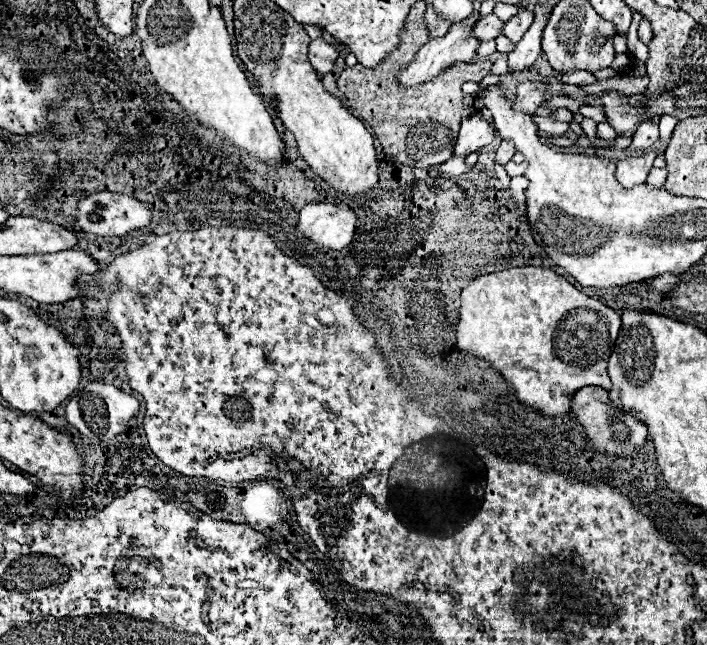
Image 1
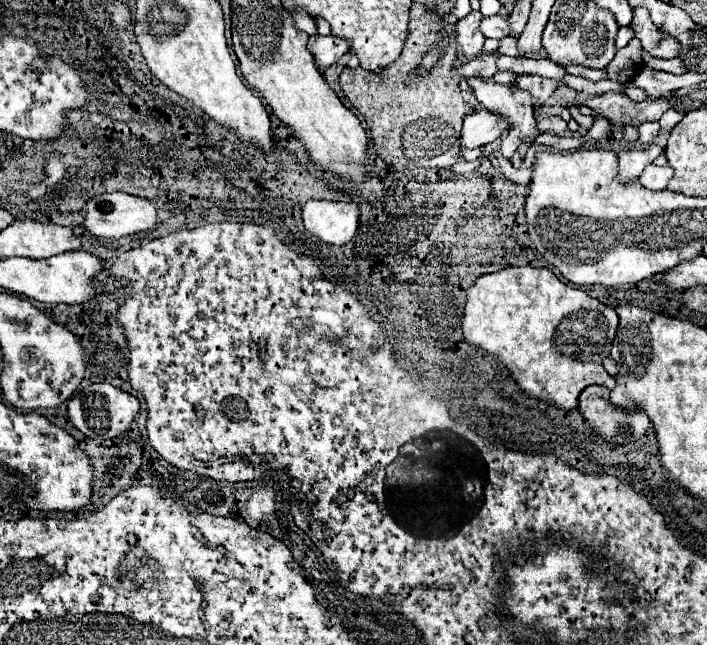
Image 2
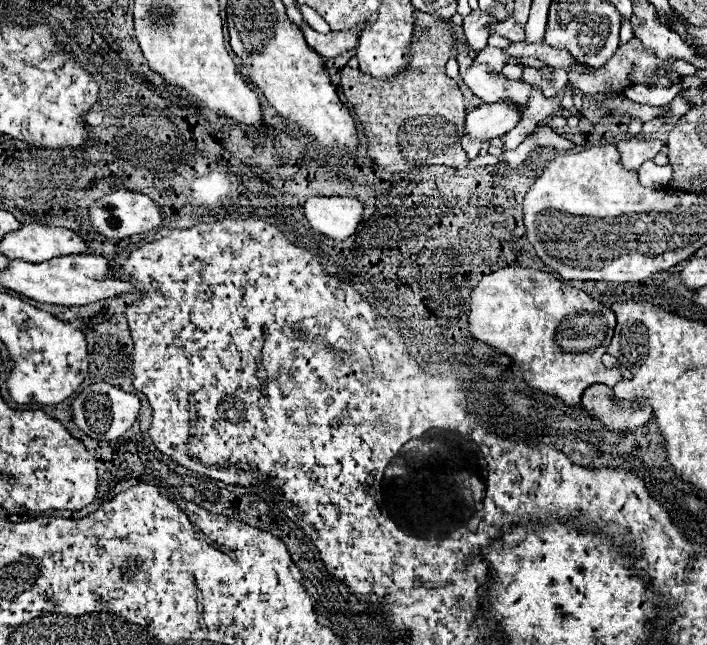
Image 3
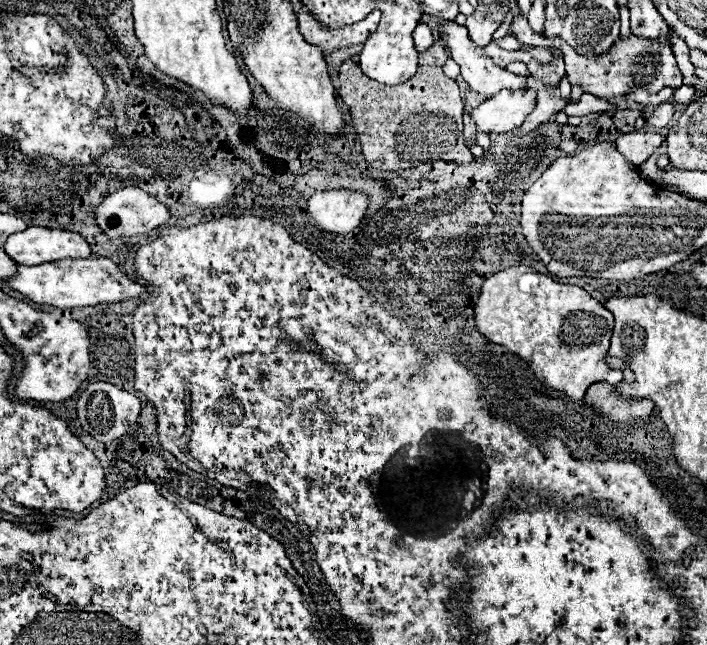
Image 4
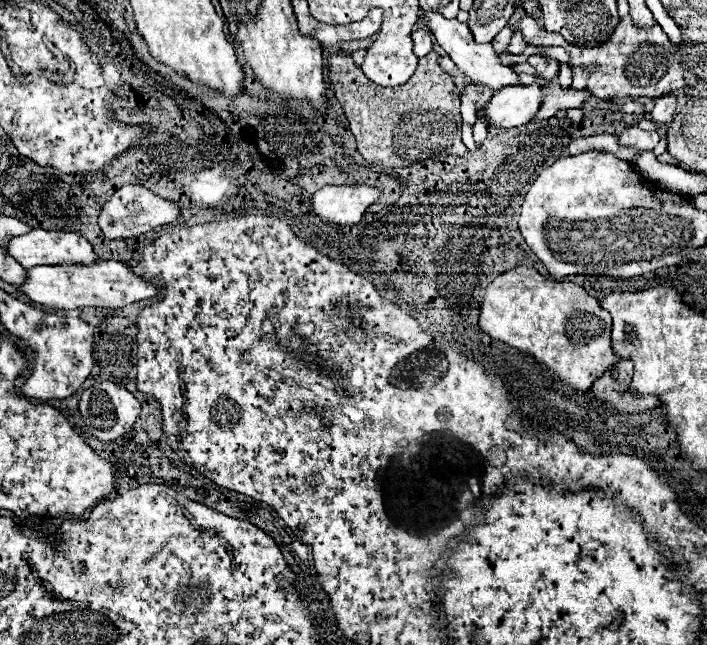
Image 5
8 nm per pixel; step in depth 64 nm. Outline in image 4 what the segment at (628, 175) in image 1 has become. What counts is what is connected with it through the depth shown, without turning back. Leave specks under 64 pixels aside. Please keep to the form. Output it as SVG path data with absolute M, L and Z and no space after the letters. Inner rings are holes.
M630 132L616 140L616 148L626 156L626 160L632 166L638 168L646 158L650 158L662 146L662 142L664 142L662 136L654 132Z

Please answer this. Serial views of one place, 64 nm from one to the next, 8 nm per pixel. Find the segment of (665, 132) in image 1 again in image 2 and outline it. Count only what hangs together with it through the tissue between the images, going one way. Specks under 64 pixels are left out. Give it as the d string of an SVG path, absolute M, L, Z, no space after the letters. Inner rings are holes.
M670 108L668 112L664 112L662 114L662 118L660 118L660 128L664 130L664 132L670 132L680 120L684 118L684 114L680 114L678 110L674 110L674 108Z

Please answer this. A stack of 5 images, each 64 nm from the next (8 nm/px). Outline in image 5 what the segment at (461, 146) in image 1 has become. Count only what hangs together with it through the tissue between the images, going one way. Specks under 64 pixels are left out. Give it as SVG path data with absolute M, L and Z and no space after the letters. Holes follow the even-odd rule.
M518 84L498 90L488 104L480 108L480 114L488 126L494 124L496 128L518 128L530 122L540 104L542 96L538 84Z

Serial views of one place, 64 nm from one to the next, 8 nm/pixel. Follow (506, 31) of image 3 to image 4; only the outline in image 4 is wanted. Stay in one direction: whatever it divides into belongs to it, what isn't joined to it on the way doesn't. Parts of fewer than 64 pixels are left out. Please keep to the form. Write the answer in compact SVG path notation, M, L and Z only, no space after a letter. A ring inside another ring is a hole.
M514 16L510 24L510 36L514 36L522 44L530 46L548 46L548 48L560 48L564 52L564 62L566 62L566 76L570 76L572 86L580 86L586 94L598 96L598 98L620 98L632 92L634 88L644 88L648 92L658 92L666 86L670 88L680 88L682 86L682 74L678 70L678 64L674 60L674 54L670 52L668 44L660 42L650 42L640 36L630 36L626 40L618 40L612 50L600 58L586 58L578 56L566 42L560 38L546 38L532 34L528 20L522 16Z

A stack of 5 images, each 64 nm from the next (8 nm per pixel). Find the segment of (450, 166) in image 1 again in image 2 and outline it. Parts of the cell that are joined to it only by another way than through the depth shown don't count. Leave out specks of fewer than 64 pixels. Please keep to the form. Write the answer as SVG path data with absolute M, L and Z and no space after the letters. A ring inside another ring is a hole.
M460 158L460 160L450 168L450 172L454 172L454 174L466 174L466 172L470 172L470 170L478 168L478 166L480 166L480 162L482 162L482 158L478 158L476 162L468 162L468 160Z

